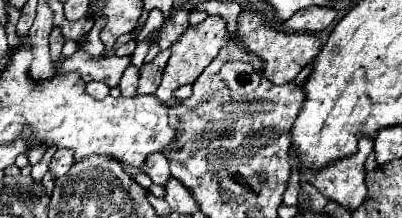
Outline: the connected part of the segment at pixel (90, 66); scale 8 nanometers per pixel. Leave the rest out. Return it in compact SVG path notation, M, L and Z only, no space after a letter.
M77 50L73 56L65 60L57 60L53 64L55 74L67 74L67 72L77 72L83 82L105 82L109 88L117 86L125 68L131 64L129 56L111 56L111 58L91 58L85 50Z

